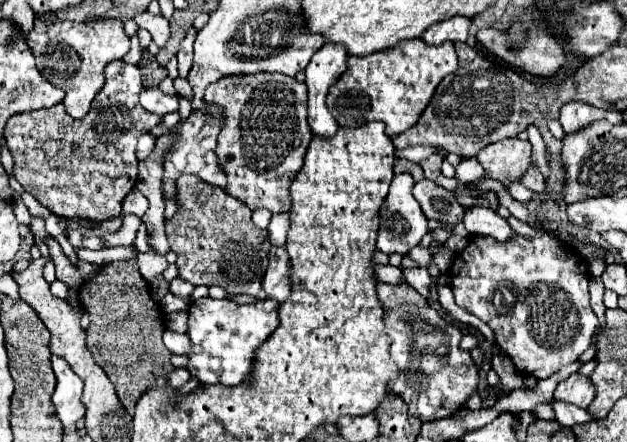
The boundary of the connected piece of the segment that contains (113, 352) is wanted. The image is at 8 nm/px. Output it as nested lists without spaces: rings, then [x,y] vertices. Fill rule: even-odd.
[[[134,259],[100,267],[98,275],[78,289],[78,299],[90,313],[90,325],[86,329],[88,349],[114,383],[126,411],[134,413],[138,397],[150,389],[150,385],[168,385],[168,375],[176,369],[170,363],[172,353],[162,343],[162,333],[166,329],[164,311],[160,303],[150,297],[148,283],[140,275]]]

